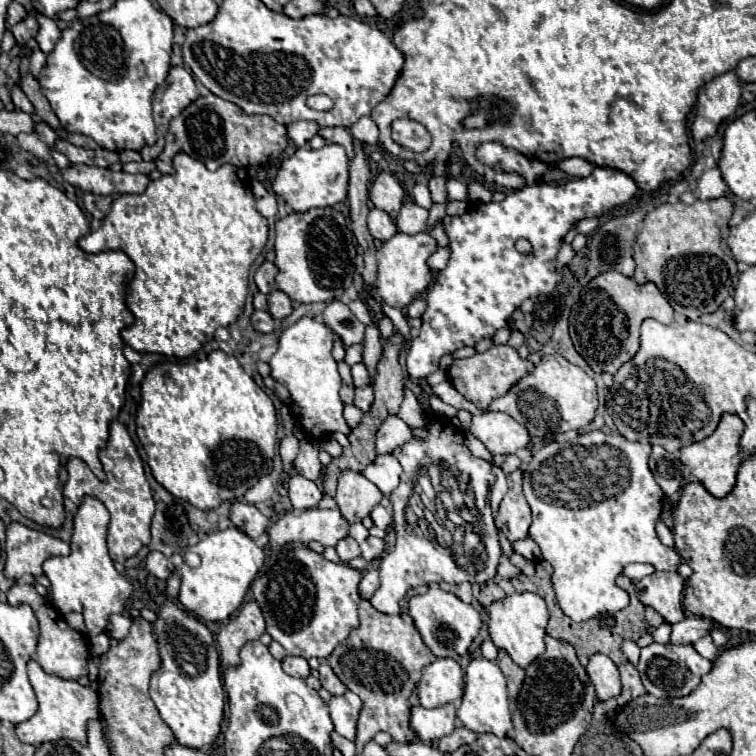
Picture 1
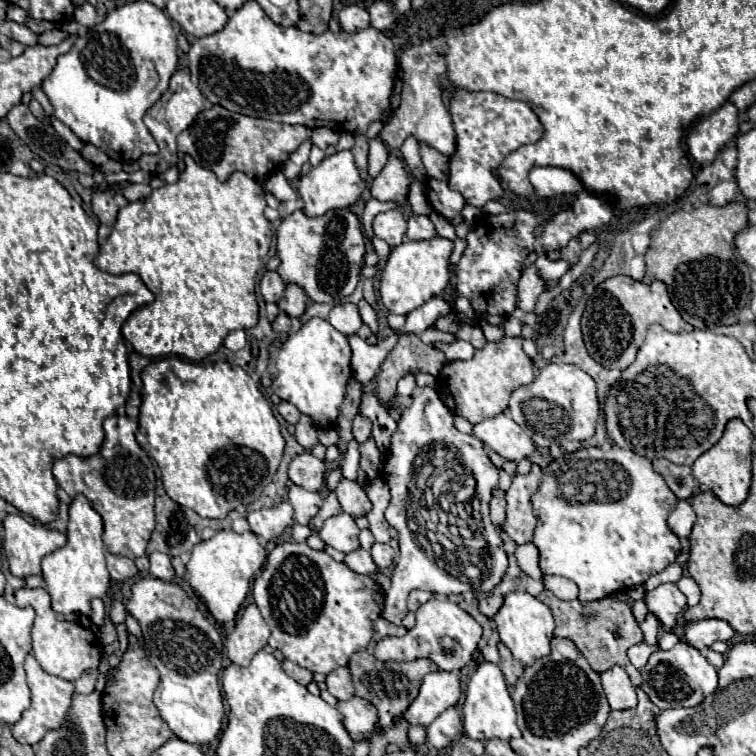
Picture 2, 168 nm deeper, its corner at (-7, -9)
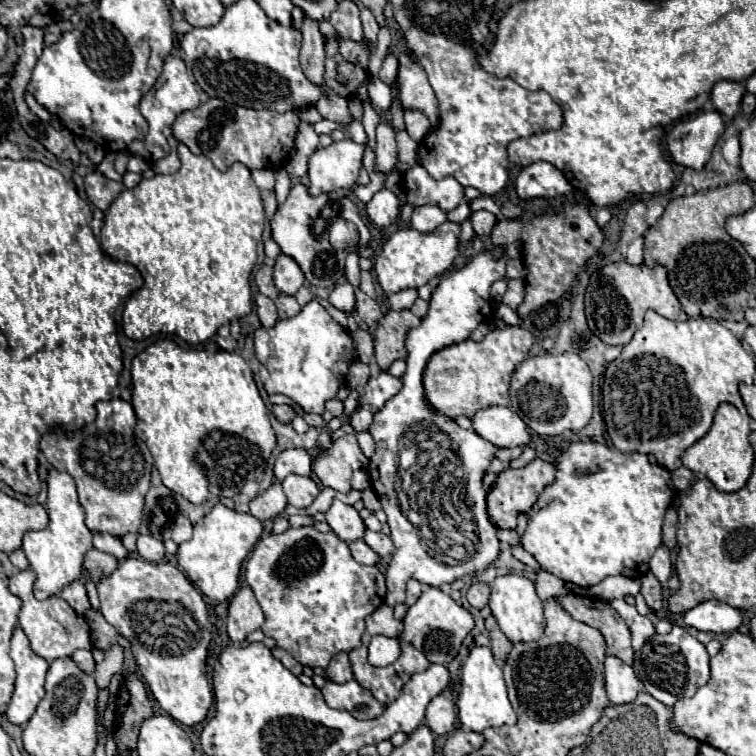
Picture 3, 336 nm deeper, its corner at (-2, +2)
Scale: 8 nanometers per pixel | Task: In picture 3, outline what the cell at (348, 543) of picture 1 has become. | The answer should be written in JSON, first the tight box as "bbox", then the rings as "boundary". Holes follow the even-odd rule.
{"bbox":[349,540,379,564],"boundary":[[[355,540],[355,542],[349,542],[349,550],[351,550],[351,556],[359,562],[359,564],[377,564],[379,562],[379,556],[363,542],[363,540]]]}

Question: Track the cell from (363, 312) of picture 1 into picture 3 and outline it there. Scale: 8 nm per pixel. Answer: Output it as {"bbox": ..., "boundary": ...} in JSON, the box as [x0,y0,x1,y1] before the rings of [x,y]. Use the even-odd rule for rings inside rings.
{"bbox":[347,254,359,288],"boundary":[[[357,254],[347,256],[347,280],[353,288],[359,288],[359,256]]]}

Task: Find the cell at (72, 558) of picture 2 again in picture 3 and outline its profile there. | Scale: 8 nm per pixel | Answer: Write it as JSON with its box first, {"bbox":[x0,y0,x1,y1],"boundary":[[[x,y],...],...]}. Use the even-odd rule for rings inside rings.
{"bbox":[23,470,93,600],"boundary":[[[51,470],[49,472],[49,496],[47,496],[47,512],[49,512],[49,526],[39,532],[27,532],[23,536],[23,552],[37,574],[33,592],[37,600],[47,600],[57,596],[65,586],[73,580],[83,576],[83,558],[93,548],[93,534],[85,524],[85,512],[79,504],[75,480],[67,476],[67,472]]]}

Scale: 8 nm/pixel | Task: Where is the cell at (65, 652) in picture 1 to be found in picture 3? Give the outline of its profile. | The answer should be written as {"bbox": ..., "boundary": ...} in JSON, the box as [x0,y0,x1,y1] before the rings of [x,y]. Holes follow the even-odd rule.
{"bbox":[9,570,91,662],"boundary":[[[23,570],[17,572],[9,578],[9,592],[19,596],[23,600],[23,608],[19,614],[19,626],[27,634],[31,648],[35,654],[45,658],[47,662],[57,660],[57,658],[69,658],[75,650],[91,650],[91,630],[89,624],[83,616],[75,614],[75,610],[61,600],[59,596],[47,598],[47,600],[37,600],[33,596],[33,584],[35,584],[35,572],[33,570]]]}

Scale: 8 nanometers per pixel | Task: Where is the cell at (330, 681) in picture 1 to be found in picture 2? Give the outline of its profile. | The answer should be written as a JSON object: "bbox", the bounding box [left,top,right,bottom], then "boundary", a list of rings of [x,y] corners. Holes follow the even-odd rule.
{"bbox":[326,667,354,699],"boundary":[[[340,667],[340,669],[332,671],[326,677],[326,685],[328,685],[328,691],[336,699],[352,699],[354,697],[354,685],[352,685],[352,675],[350,675],[348,667]]]}

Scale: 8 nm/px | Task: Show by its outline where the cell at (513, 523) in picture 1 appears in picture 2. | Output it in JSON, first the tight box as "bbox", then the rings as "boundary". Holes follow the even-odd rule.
{"bbox":[504,465,542,545],"boundary":[[[532,465],[528,475],[516,475],[510,489],[506,491],[506,521],[504,533],[514,539],[518,545],[532,541],[532,533],[536,527],[536,517],[532,513],[530,497],[536,493],[542,481],[542,469]]]}

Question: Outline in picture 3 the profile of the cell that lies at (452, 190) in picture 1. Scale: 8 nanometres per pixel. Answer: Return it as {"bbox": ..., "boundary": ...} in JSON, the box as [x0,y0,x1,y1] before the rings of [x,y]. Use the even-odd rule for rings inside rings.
{"bbox":[403,166,465,212],"boundary":[[[413,166],[405,172],[403,190],[405,200],[413,206],[433,204],[439,206],[443,212],[449,212],[457,208],[461,202],[465,202],[463,186],[455,178],[435,180],[423,166]]]}

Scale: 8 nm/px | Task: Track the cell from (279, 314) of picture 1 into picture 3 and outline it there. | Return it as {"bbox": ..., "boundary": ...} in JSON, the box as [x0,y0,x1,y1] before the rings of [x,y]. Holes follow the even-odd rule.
{"bbox":[275,254,305,296],"boundary":[[[281,254],[275,262],[275,286],[281,294],[287,296],[295,296],[297,290],[305,284],[305,276],[301,272],[301,268],[295,264],[293,258]]]}

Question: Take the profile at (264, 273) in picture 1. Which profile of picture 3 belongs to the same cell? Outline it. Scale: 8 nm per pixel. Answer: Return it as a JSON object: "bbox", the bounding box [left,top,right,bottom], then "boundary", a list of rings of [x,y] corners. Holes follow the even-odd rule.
{"bbox":[253,264,279,300],"boundary":[[[267,264],[261,266],[261,268],[255,272],[253,280],[255,280],[255,284],[257,284],[257,288],[259,288],[261,294],[265,294],[265,296],[269,296],[269,298],[273,298],[273,300],[279,296],[277,288],[275,288],[275,284],[273,284],[273,268],[271,268],[271,266],[267,266]]]}

